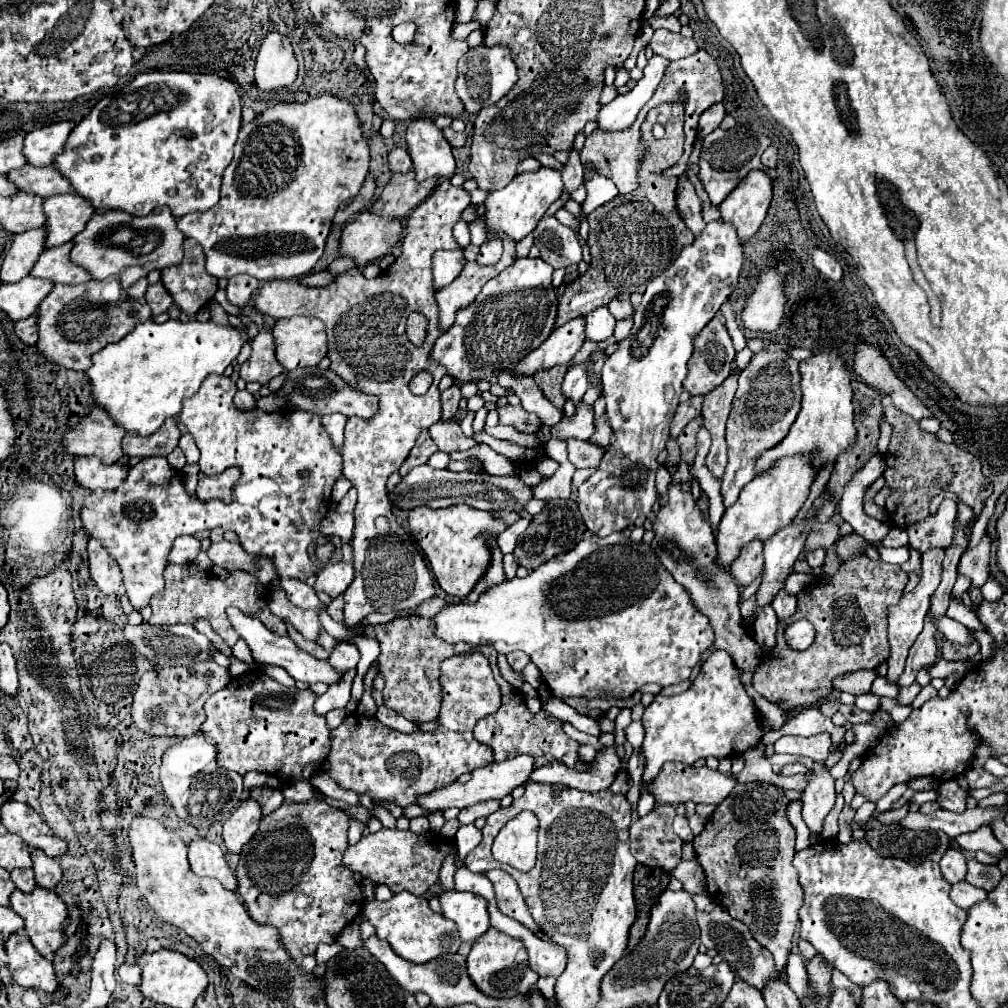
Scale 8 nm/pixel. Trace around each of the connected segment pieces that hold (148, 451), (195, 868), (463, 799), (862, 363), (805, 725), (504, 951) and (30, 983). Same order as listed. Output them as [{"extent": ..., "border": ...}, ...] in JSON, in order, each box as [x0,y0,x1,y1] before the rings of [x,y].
[{"extent":[122,420,180,458],"border":[[[166,420],[152,436],[124,436],[122,438],[122,450],[128,458],[140,456],[168,456],[180,440],[180,430],[172,420]]]},{"extent":[188,840,236,890],"border":[[[208,840],[190,842],[188,844],[188,862],[190,862],[190,870],[196,876],[216,878],[228,890],[236,888],[236,876],[228,868],[228,864],[224,860],[224,852],[216,842],[208,842]]]},{"extent":[418,756,534,810],"border":[[[516,756],[512,760],[504,760],[504,762],[490,762],[482,768],[476,768],[472,772],[472,778],[470,782],[466,784],[450,784],[446,788],[440,788],[436,792],[430,792],[428,796],[422,796],[418,800],[420,806],[428,808],[428,810],[446,810],[450,806],[456,806],[456,808],[466,808],[466,806],[472,806],[472,804],[478,804],[482,800],[490,800],[490,798],[504,798],[506,794],[510,794],[518,784],[524,784],[530,776],[530,772],[534,770],[534,764],[532,764],[532,756]]]},{"extent":[854,340,932,420],"border":[[[858,340],[856,352],[854,352],[854,366],[856,366],[858,378],[862,382],[866,382],[868,386],[876,388],[878,392],[888,394],[900,412],[910,414],[914,420],[932,416],[932,412],[892,372],[888,360],[880,354],[880,350],[876,346],[872,346],[864,340]]]},{"extent":[762,706,844,746],"border":[[[808,706],[800,712],[788,710],[788,724],[782,730],[770,730],[762,737],[765,746],[772,745],[778,738],[784,735],[814,736],[820,732],[830,732],[832,742],[838,746],[844,736],[844,728],[836,728],[830,718],[822,716],[818,708]]]},{"extent":[466,928,538,1000],"border":[[[488,928],[488,932],[484,932],[472,944],[466,962],[468,962],[468,976],[474,982],[474,986],[482,994],[496,1000],[510,1000],[514,996],[524,996],[528,994],[530,986],[534,986],[538,980],[536,972],[532,972],[528,966],[528,954],[522,942],[512,936],[504,936],[496,928]]]},{"extent":[4,932,58,992],"border":[[[14,932],[4,946],[8,954],[8,970],[22,988],[42,992],[54,992],[58,988],[52,962],[36,952],[26,934]]]}]

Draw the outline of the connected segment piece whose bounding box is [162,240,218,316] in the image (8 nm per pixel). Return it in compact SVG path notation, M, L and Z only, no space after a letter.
M184 240L184 260L178 266L168 266L162 270L162 284L170 292L174 304L184 312L186 316L194 316L198 310L202 310L216 294L218 280L210 276L204 268L204 252L196 240Z

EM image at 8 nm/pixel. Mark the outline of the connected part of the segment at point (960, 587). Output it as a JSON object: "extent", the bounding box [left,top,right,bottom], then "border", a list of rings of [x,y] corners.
{"extent":[952,576,971,603],"border":[[[958,576],[956,583],[952,589],[952,595],[957,599],[958,602],[962,603],[962,593],[967,591],[970,587],[971,580],[966,576]]]}

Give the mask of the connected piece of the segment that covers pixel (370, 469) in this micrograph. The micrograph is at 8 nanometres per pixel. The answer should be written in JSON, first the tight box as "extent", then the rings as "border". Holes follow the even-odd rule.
{"extent":[254,180,470,626],"border":[[[442,180],[430,196],[414,208],[414,212],[406,218],[404,226],[404,236],[402,236],[402,256],[396,258],[396,262],[384,270],[380,276],[366,280],[358,268],[352,268],[344,274],[338,274],[328,286],[322,288],[308,288],[300,286],[296,280],[274,280],[274,282],[264,282],[262,288],[258,290],[254,302],[256,308],[264,314],[270,314],[276,320],[280,318],[290,318],[292,316],[316,316],[326,324],[326,336],[328,336],[328,358],[330,358],[330,370],[338,374],[350,388],[364,390],[364,394],[374,394],[380,404],[378,412],[370,420],[362,418],[348,418],[346,422],[346,436],[342,444],[344,452],[344,476],[352,482],[352,486],[358,490],[358,502],[354,510],[354,536],[352,536],[352,548],[354,548],[354,580],[344,592],[344,624],[354,626],[360,620],[370,614],[370,612],[398,612],[402,608],[414,608],[422,604],[424,600],[432,598],[434,592],[434,582],[432,576],[424,564],[424,558],[412,540],[412,536],[398,526],[388,492],[386,492],[386,478],[400,468],[400,464],[408,458],[410,450],[416,444],[416,438],[422,430],[432,426],[434,422],[440,420],[440,392],[438,392],[438,382],[444,376],[444,368],[438,364],[432,364],[428,360],[428,352],[440,336],[436,328],[436,300],[434,300],[434,288],[432,288],[432,254],[439,249],[462,249],[456,242],[452,230],[454,224],[460,220],[460,214],[468,208],[470,196],[466,190],[456,188],[450,184],[450,180]],[[412,312],[420,312],[428,320],[428,330],[426,330],[426,340],[422,346],[414,346],[408,336],[406,336],[406,320]],[[420,372],[430,372],[434,382],[430,390],[424,396],[414,396],[408,388],[410,380],[420,374]]]}

